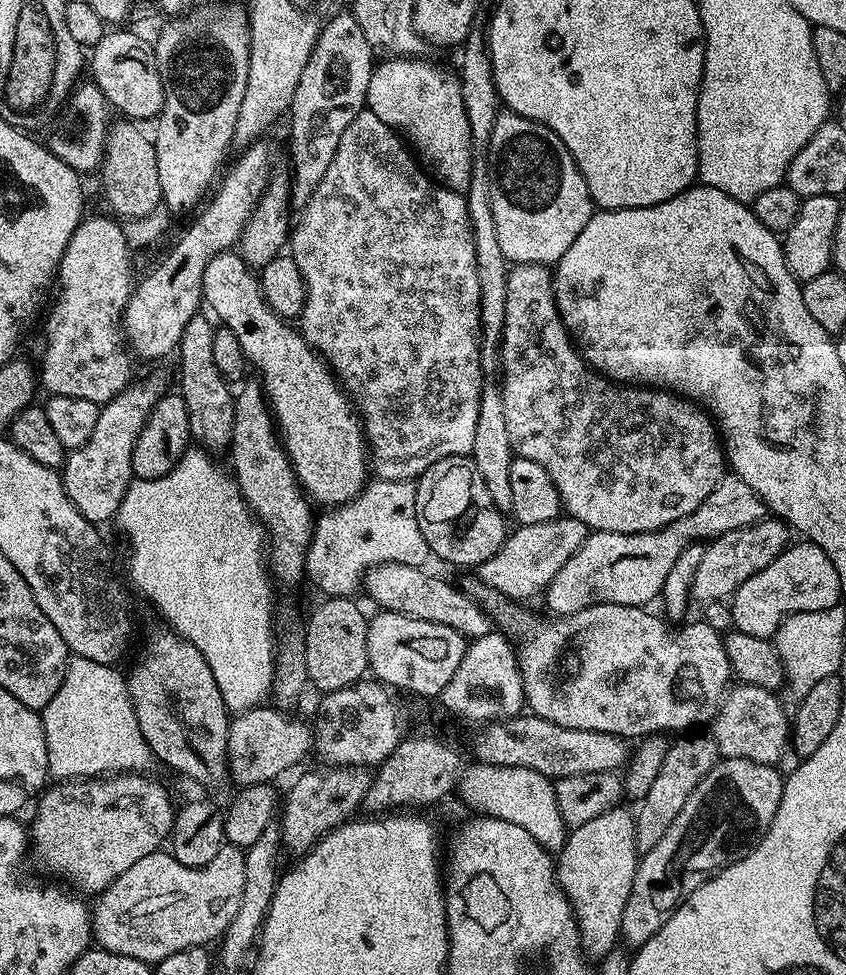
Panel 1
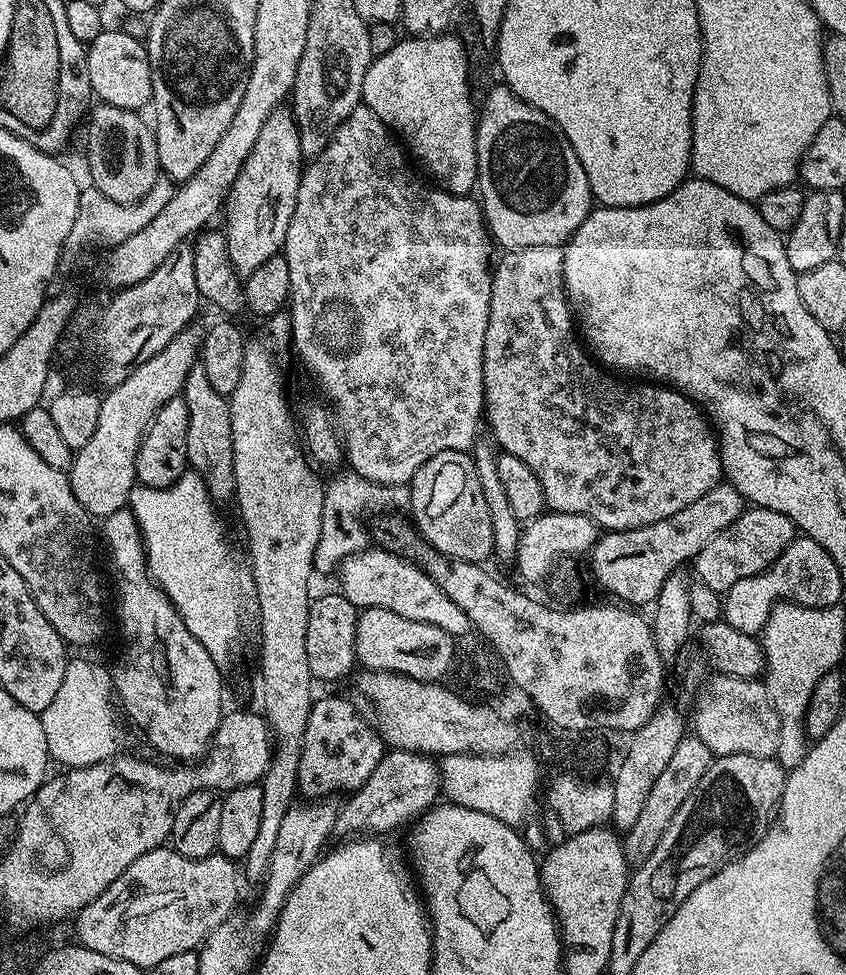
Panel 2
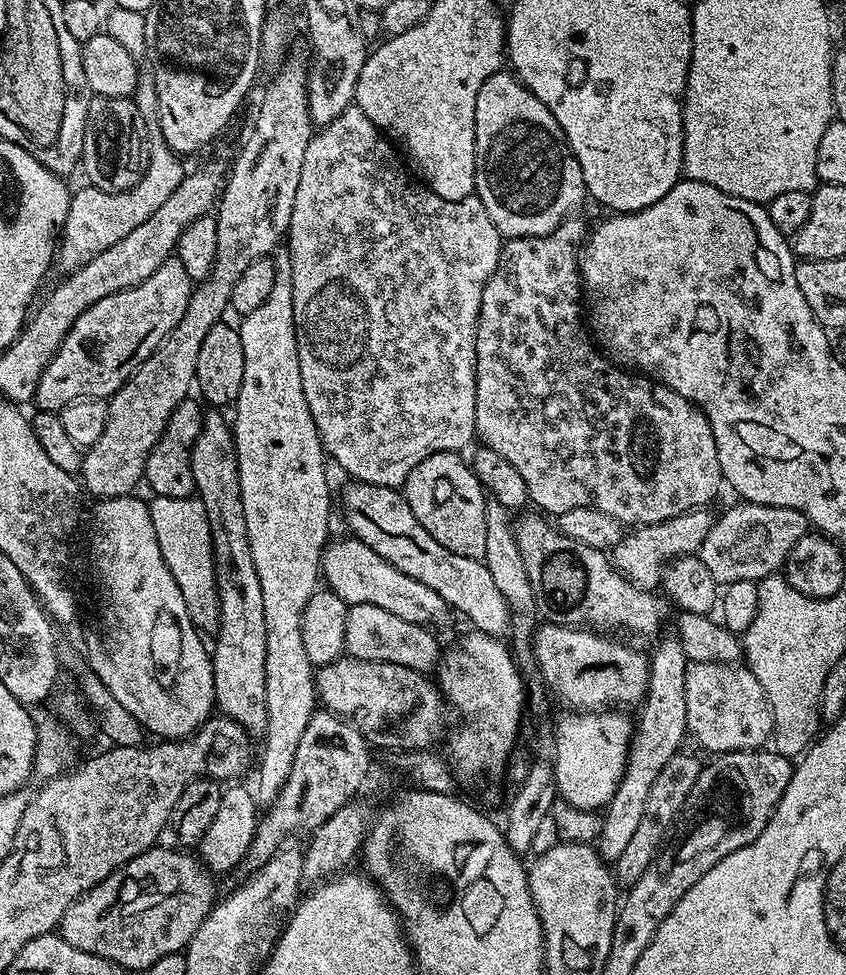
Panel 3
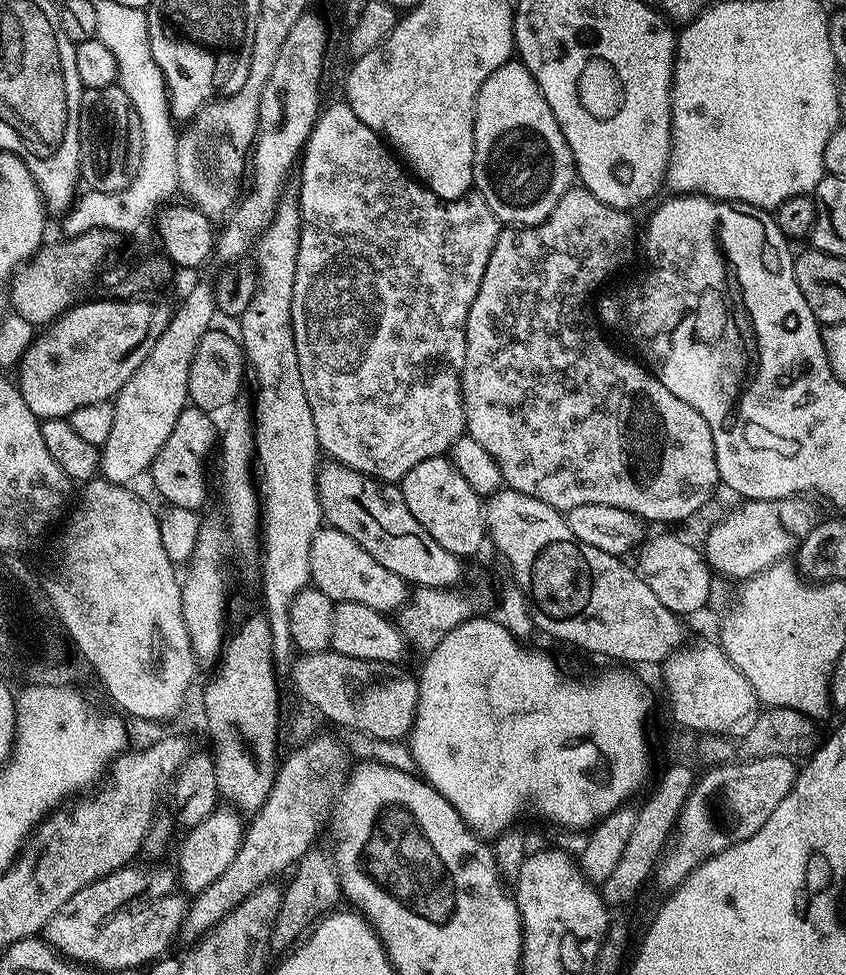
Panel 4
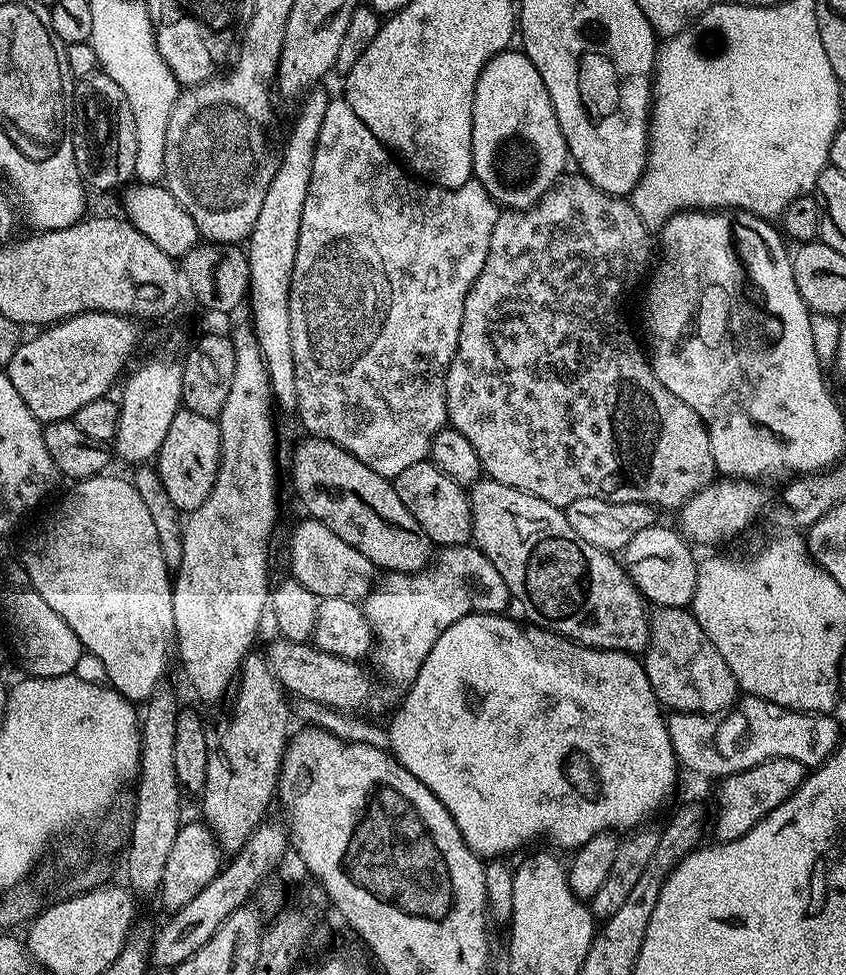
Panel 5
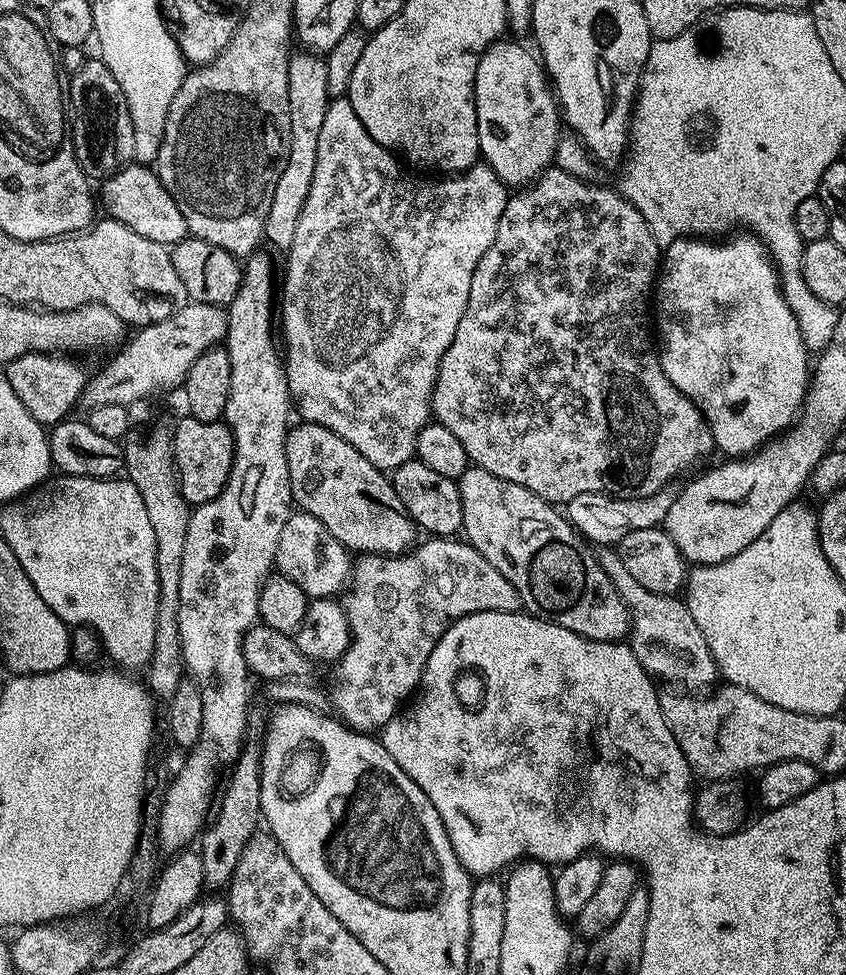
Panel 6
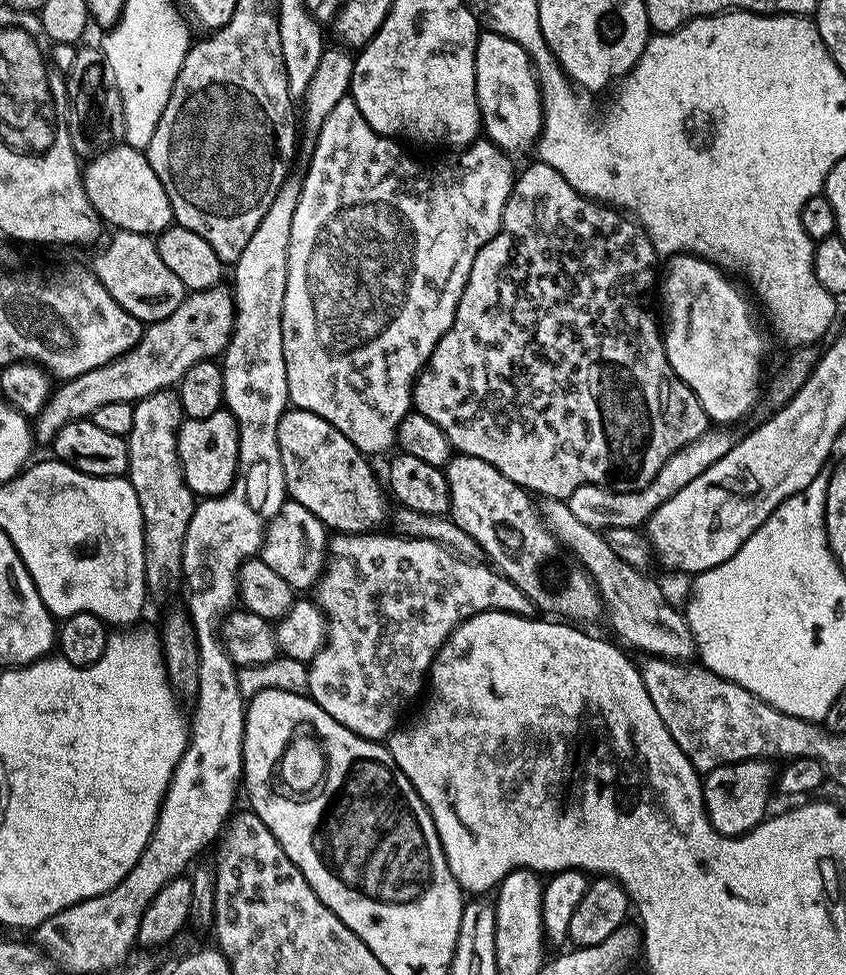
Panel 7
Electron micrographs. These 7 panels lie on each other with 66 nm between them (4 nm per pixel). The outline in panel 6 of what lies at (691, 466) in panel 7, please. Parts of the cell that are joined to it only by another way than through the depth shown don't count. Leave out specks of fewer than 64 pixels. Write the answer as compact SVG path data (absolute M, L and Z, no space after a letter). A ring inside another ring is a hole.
M672 486L658 490L646 498L614 496L607 491L587 492L578 494L578 498L574 498L566 505L566 515L572 527L585 541L596 546L616 546L623 536L631 531L660 528L670 514L670 506L674 506L676 494L677 489Z

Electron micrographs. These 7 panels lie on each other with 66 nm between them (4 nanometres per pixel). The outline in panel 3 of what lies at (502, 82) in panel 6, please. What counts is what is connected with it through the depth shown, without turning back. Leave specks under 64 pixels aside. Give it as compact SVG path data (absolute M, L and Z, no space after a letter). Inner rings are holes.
M498 71L482 82L478 102L472 107L472 131L476 141L475 195L486 206L486 214L490 214L490 222L501 237L550 234L586 200L582 166L578 166L565 132L550 110L511 71Z

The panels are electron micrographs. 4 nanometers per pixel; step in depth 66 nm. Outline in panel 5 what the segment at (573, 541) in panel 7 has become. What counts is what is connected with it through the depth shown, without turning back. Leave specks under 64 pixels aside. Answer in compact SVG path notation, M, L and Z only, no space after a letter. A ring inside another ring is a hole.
M657 607L651 613L648 647L642 653L642 663L657 700L665 709L672 708L668 710L673 713L723 714L737 703L738 685L730 666L726 666L722 654L706 638L687 607Z

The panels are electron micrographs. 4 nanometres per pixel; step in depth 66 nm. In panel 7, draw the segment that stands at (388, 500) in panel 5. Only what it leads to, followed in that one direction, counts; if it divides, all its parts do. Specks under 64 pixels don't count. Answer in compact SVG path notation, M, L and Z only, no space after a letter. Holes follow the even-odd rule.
M289 407L288 411L282 414L278 422L278 450L282 454L282 474L286 474L286 486L289 497L295 503L306 506L314 518L318 518L324 527L336 534L372 534L384 519L389 519L388 500L385 489L382 487L382 480L376 477L376 472L371 468L369 457L342 434L326 418L318 418L310 410Z

